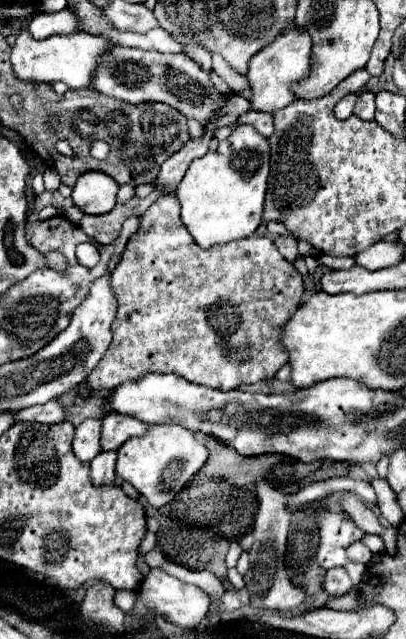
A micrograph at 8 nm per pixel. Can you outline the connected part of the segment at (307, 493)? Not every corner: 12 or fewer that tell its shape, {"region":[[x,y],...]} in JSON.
{"region":[[334,478],[294,496],[258,480],[250,606],[288,612],[304,600],[284,566],[290,514],[334,492]]}

